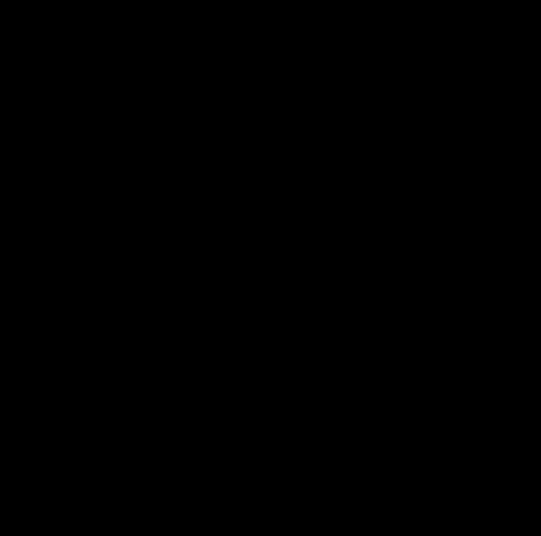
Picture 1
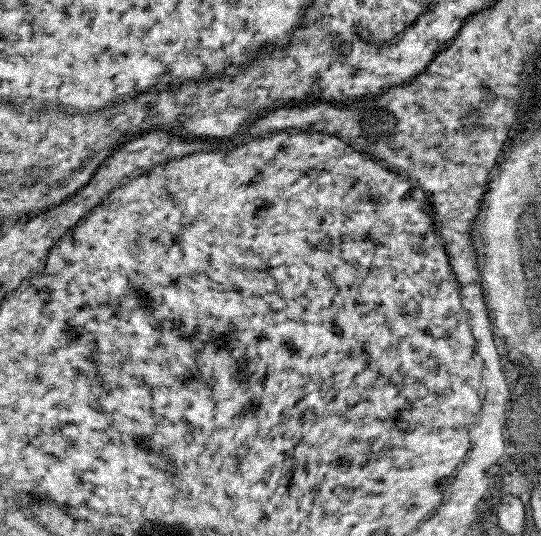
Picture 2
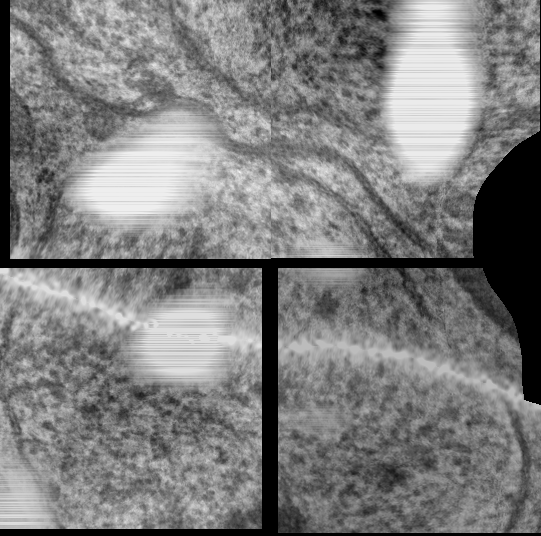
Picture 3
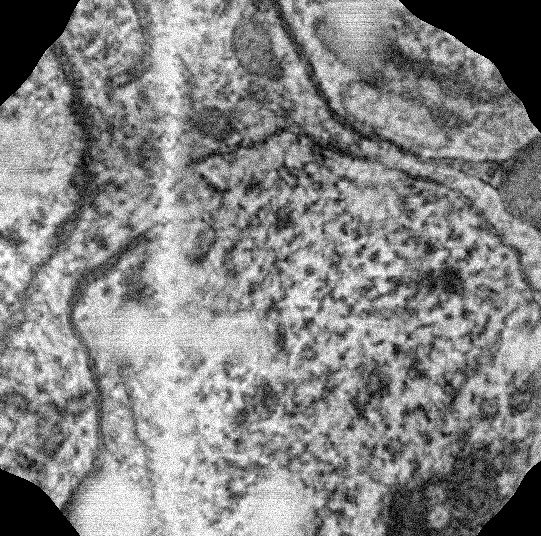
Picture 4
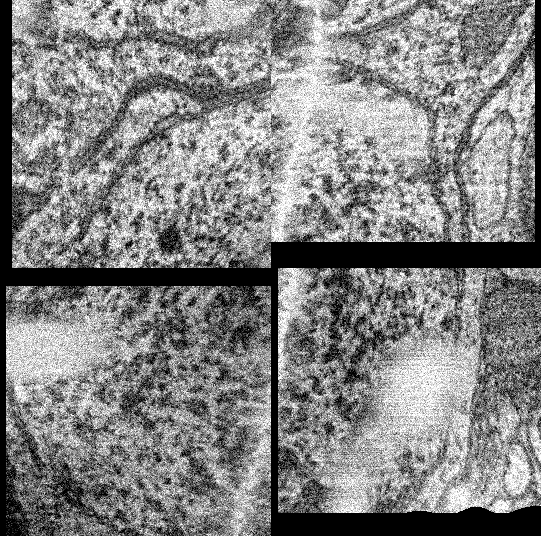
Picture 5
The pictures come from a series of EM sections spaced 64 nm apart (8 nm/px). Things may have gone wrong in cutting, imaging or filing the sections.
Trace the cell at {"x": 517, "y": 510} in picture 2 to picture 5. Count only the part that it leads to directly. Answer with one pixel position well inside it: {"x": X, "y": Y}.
{"x": 518, "y": 475}

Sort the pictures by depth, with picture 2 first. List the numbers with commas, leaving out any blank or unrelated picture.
2, 4, 3, 5

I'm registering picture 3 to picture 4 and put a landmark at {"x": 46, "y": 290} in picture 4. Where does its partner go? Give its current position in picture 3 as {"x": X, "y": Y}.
{"x": 333, "y": 126}

